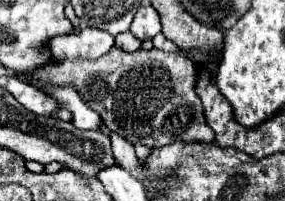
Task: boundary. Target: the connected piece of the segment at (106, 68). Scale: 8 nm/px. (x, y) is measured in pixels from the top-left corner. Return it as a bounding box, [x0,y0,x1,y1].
[34,46,214,148]

